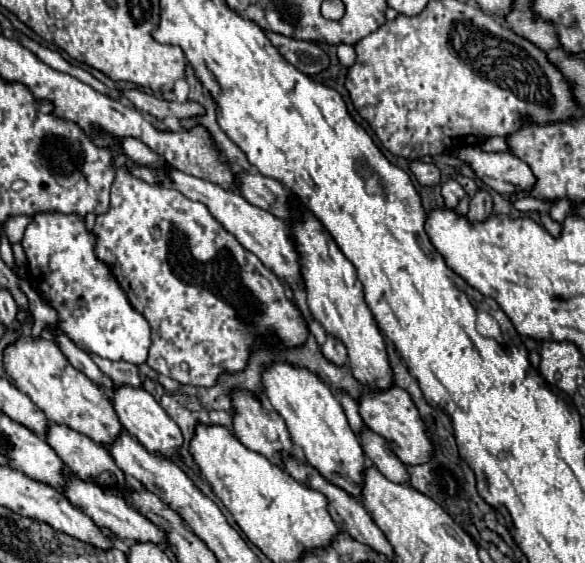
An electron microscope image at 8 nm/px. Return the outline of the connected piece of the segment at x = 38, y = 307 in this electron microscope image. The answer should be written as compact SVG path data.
M20 280L20 288L26 292L26 296L30 300L30 310L34 314L34 326L32 326L31 335L33 337L39 337L46 324L56 324L58 322L58 312L52 306L44 304L40 300L38 292L30 286L28 280Z

